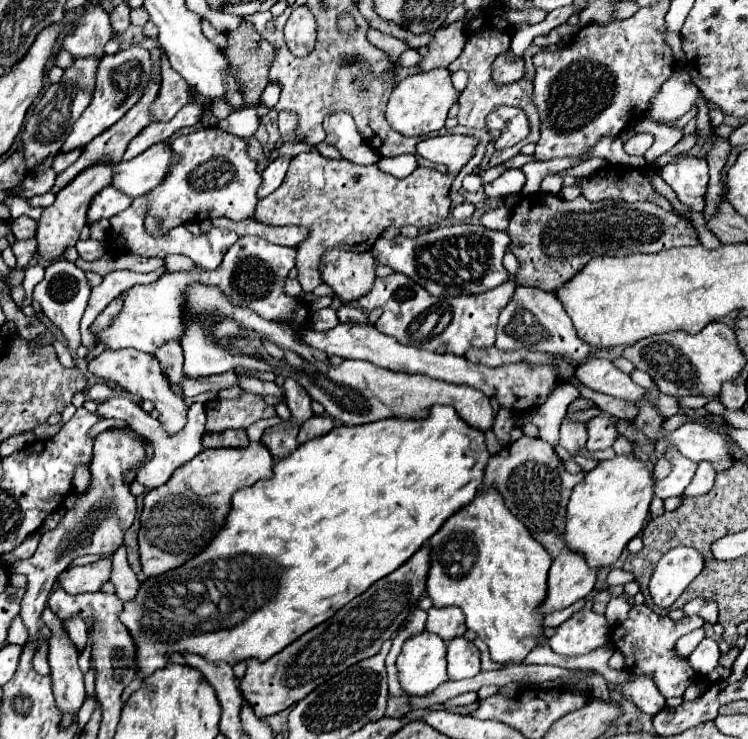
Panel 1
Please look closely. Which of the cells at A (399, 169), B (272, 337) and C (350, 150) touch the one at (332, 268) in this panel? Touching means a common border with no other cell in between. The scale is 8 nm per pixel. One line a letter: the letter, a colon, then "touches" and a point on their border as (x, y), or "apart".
A: apart
B: apart
C: apart

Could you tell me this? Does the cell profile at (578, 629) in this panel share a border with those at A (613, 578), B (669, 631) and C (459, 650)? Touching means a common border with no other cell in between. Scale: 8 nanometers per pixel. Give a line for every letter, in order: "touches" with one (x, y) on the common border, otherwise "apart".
A: apart
B: touches (608, 635)
C: apart

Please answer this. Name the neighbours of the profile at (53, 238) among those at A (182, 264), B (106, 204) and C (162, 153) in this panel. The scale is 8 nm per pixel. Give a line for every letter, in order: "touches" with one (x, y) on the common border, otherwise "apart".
A: apart
B: touches (91, 202)
C: touches (112, 175)

